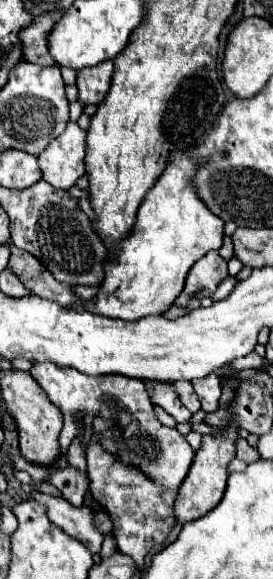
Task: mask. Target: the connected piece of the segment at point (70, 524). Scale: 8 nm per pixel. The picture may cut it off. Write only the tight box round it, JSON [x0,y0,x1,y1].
[32,493,104,553]

